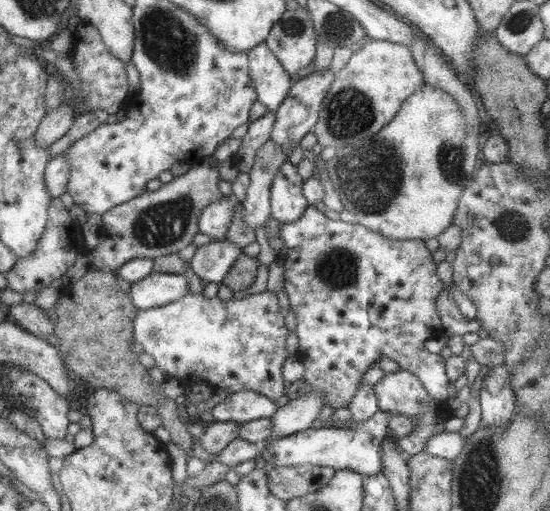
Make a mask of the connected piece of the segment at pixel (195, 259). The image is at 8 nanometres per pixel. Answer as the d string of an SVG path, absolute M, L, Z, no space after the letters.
M212 241L194 251L190 267L199 279L220 284L240 254L241 249L228 241Z

